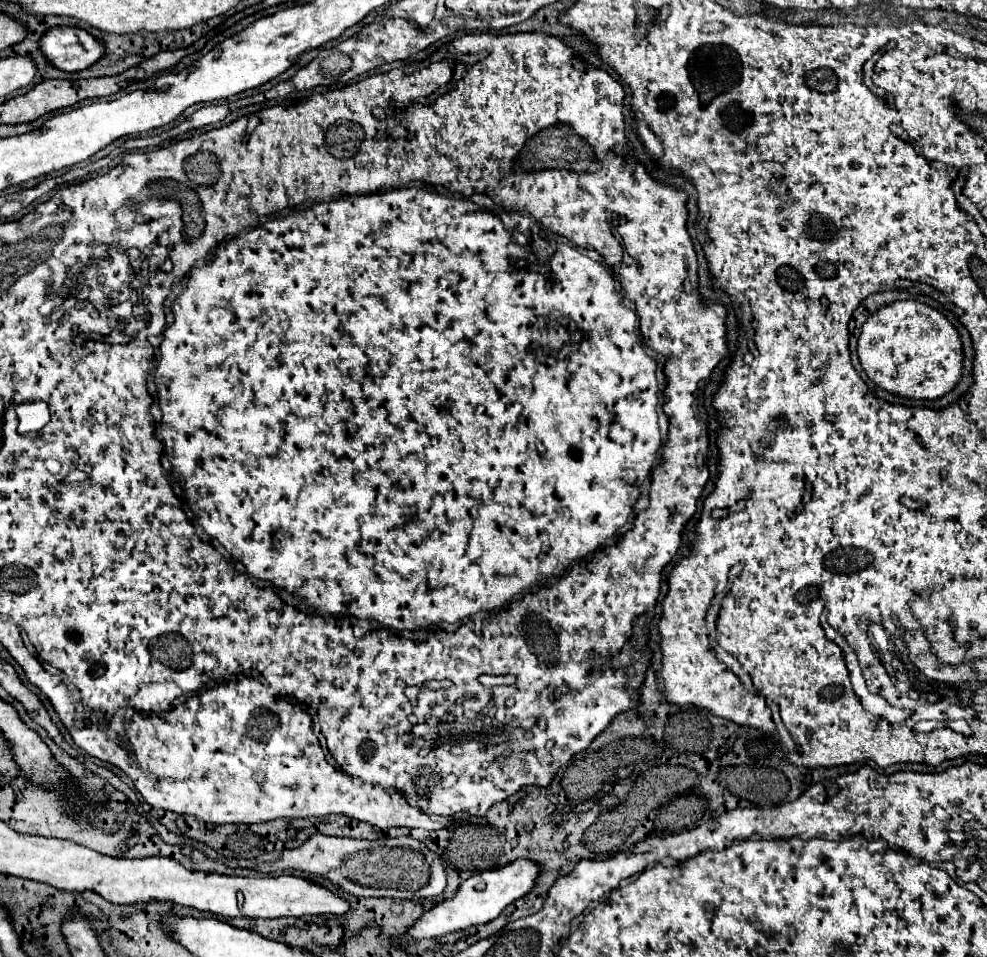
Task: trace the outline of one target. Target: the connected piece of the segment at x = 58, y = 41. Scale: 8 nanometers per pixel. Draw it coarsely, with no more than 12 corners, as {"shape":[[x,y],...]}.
{"shape":[[57,26],[41,52],[65,72],[85,70],[105,44],[83,28]]}

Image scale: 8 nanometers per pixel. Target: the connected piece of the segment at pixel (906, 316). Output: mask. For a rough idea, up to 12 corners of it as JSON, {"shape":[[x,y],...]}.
{"shape":[[915,300],[873,312],[857,354],[881,390],[937,400],[963,374],[959,332]]}

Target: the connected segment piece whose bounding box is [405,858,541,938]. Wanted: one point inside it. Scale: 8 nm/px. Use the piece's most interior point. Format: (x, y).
(481, 898)

